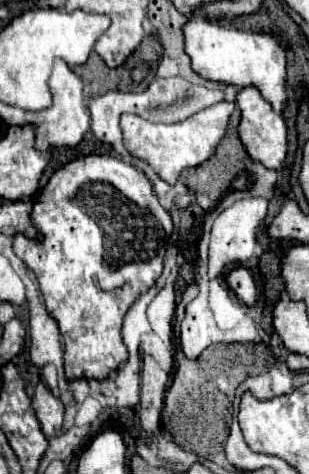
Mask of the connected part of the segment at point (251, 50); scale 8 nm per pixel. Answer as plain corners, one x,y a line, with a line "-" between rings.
193,19
183,27
185,37
185,51
191,57
193,71
201,77
223,83
243,87
257,87
267,103
273,105
275,111
283,109
287,99
285,95
285,51
275,41
273,35
267,33
253,33
253,31
239,31
226,29
221,25
214,25
214,21

